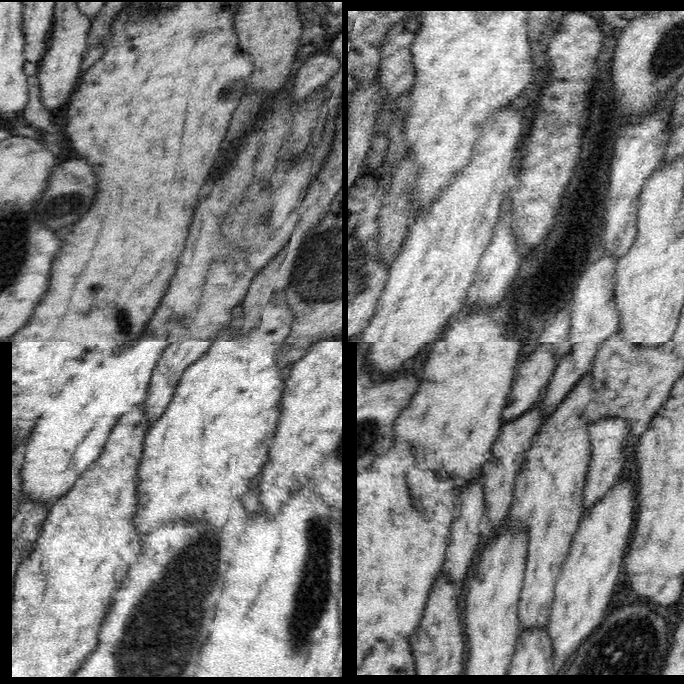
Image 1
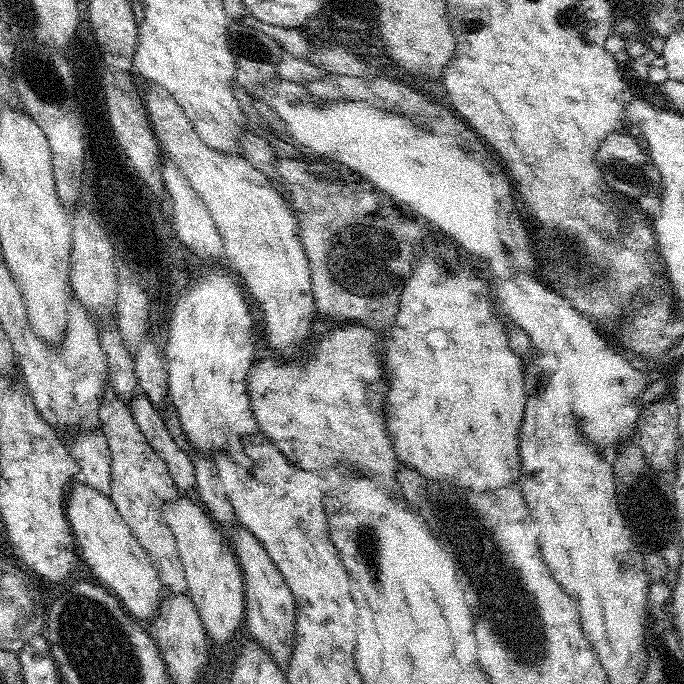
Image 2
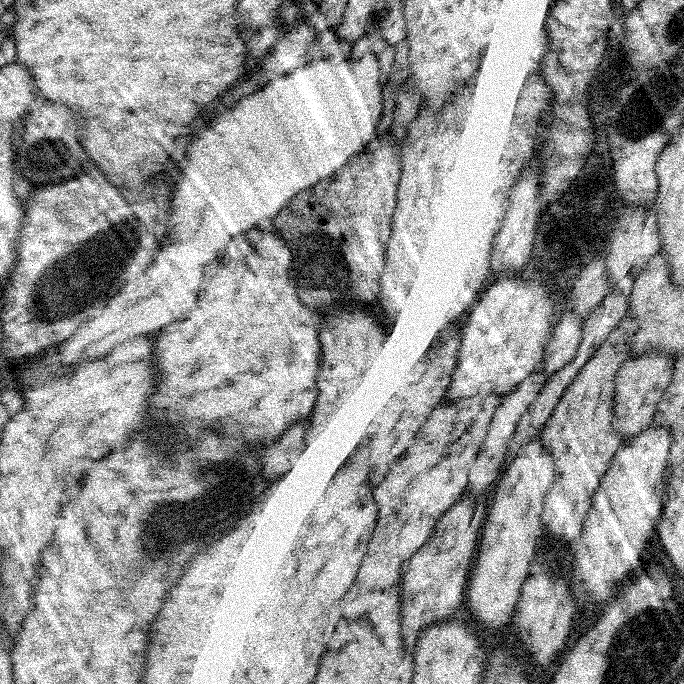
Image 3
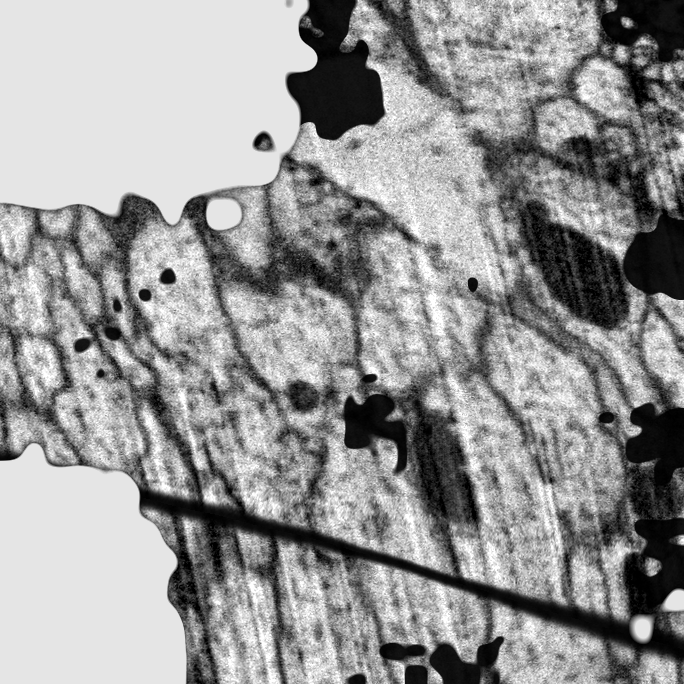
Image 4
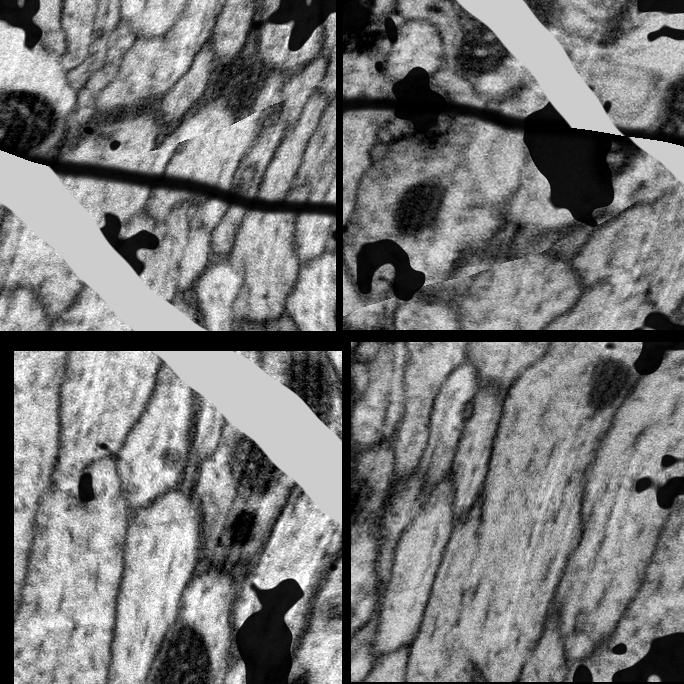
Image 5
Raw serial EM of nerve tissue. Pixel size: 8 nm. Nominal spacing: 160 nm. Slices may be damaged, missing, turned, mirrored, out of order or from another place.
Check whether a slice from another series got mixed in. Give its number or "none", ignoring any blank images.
none

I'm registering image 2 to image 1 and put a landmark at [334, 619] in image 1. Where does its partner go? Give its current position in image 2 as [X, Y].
[370, 634]

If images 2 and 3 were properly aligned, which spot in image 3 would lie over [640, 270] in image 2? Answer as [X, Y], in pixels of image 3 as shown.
[40, 282]

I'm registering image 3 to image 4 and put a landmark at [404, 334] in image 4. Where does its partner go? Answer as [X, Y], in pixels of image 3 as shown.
[274, 323]

